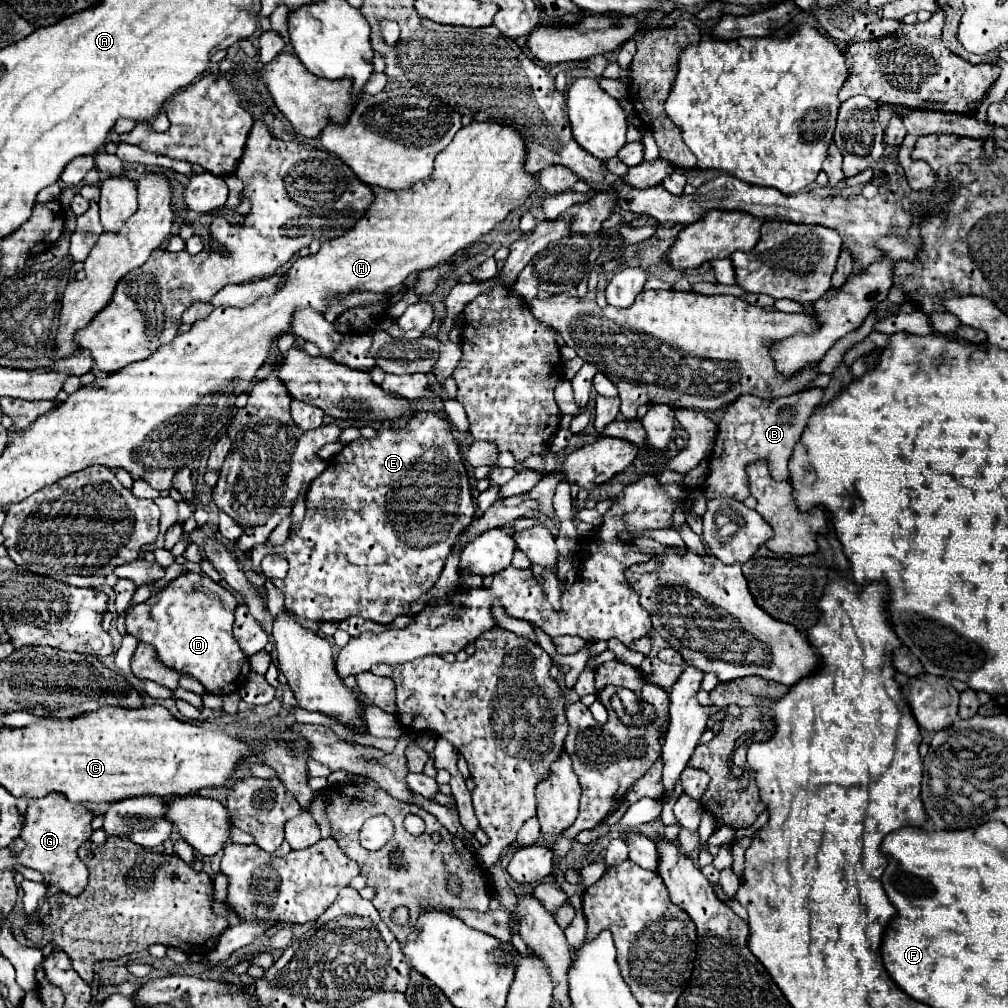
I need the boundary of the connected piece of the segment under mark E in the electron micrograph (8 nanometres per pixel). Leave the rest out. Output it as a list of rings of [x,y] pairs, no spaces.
[[[421,411],[421,413],[415,413],[415,417],[411,419],[411,425],[407,425],[407,429],[403,433],[395,433],[389,425],[381,425],[379,435],[375,439],[351,441],[339,455],[331,457],[329,467],[309,485],[307,515],[305,515],[301,529],[297,529],[293,535],[289,535],[287,543],[277,549],[263,543],[263,545],[259,545],[259,549],[251,551],[253,571],[257,571],[261,575],[261,561],[265,555],[285,557],[289,561],[289,573],[285,579],[273,579],[273,583],[283,591],[287,611],[295,613],[301,619],[323,623],[323,621],[343,621],[351,615],[357,615],[357,617],[363,617],[363,619],[369,619],[375,623],[391,623],[395,617],[407,615],[411,609],[411,601],[425,595],[437,583],[437,579],[443,571],[443,565],[447,561],[447,555],[451,553],[457,537],[471,525],[473,515],[475,515],[475,503],[473,503],[473,489],[469,483],[469,473],[467,473],[467,467],[465,467],[465,461],[461,455],[461,445],[453,437],[447,413],[445,411]]]

